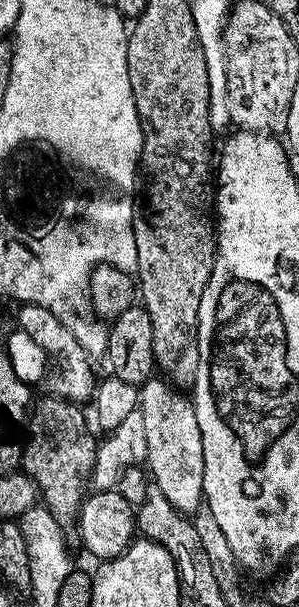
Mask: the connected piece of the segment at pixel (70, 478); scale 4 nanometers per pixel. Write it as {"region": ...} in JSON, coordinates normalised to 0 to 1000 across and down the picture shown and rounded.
{"region":[[[161,649],[151,659],[124,657],[100,684],[87,694],[94,703],[94,727],[74,731],[74,771],[90,783],[107,786],[127,806],[130,822],[144,835],[187,858],[201,862],[204,871],[251,865],[268,853],[268,837],[284,827],[288,786],[304,779],[321,759],[324,720],[308,720],[294,707],[294,692],[281,687],[284,674],[271,667],[247,666],[234,659],[204,659],[184,649]]]}

